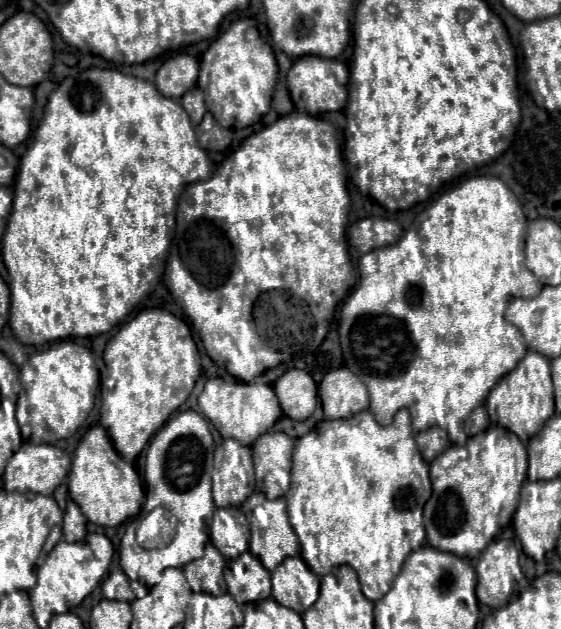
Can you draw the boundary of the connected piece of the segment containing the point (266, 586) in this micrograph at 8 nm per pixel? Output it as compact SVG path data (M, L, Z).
M250 552L240 554L236 560L228 560L224 568L224 578L230 596L240 606L264 600L272 594L270 572Z

